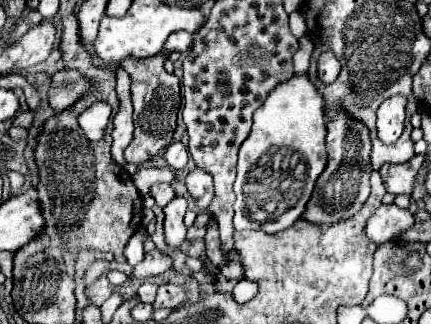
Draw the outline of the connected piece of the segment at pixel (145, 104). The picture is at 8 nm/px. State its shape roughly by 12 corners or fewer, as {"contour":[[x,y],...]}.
{"contour":[[164,55],[126,59],[134,139],[128,163],[142,165],[172,143],[180,81]]}

